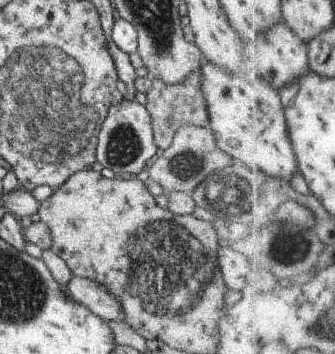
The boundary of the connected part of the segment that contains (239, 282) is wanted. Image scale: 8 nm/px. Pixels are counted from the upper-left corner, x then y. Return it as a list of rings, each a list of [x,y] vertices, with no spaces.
[[[220,243],[217,248],[217,263],[224,286],[229,290],[241,290],[247,272],[251,272],[251,264],[247,264],[245,256],[239,254],[239,247],[226,247]]]

